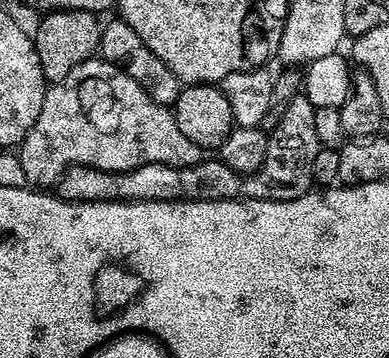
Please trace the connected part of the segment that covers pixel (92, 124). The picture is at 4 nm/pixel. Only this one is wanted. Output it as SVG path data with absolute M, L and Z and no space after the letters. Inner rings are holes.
M94 58L84 60L67 78L58 84L49 84L43 98L43 110L35 118L35 126L25 135L19 145L19 155L23 162L23 174L33 186L53 186L68 168L82 164L87 168L98 168L108 172L126 172L144 164L170 164L182 168L197 164L203 159L203 150L175 122L172 111L164 104L157 104L120 68L108 64L106 60Z

